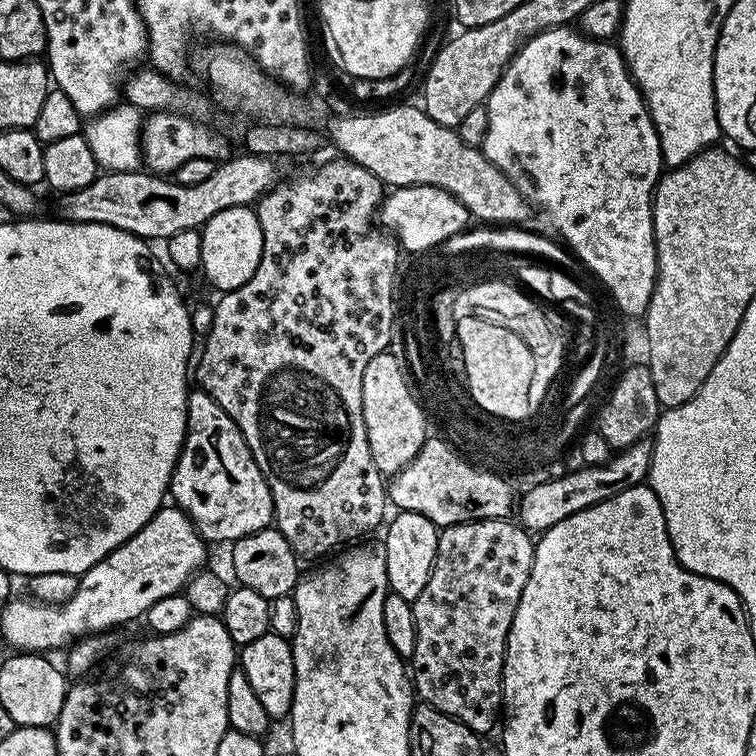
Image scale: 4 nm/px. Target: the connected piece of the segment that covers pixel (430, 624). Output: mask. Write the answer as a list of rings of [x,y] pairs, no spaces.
[[[511,519],[498,520],[468,520],[465,524],[449,524],[440,532],[438,550],[434,558],[434,566],[422,594],[412,601],[412,613],[416,623],[416,645],[414,654],[410,657],[410,679],[414,685],[414,692],[423,703],[442,710],[450,718],[462,722],[470,731],[485,734],[492,727],[497,727],[498,717],[502,712],[502,681],[504,679],[504,651],[508,648],[508,635],[514,622],[514,614],[518,610],[518,602],[522,598],[522,590],[526,590],[526,582],[530,578],[530,570],[534,562],[536,545],[528,529],[521,528],[519,523]]]

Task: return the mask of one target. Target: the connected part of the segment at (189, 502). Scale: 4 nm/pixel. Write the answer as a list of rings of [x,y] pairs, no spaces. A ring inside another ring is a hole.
[[[202,390],[188,394],[188,429],[176,468],[172,472],[170,496],[175,507],[181,508],[196,525],[205,541],[235,542],[243,536],[269,527],[273,523],[272,491],[258,466],[242,430]]]

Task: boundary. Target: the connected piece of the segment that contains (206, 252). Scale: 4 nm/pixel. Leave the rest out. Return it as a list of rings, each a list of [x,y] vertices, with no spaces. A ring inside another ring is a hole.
[[[230,206],[230,210],[218,210],[214,218],[204,223],[199,229],[202,238],[202,262],[200,268],[204,276],[220,288],[221,293],[232,292],[242,286],[258,270],[262,258],[262,226],[255,211],[248,206]]]

